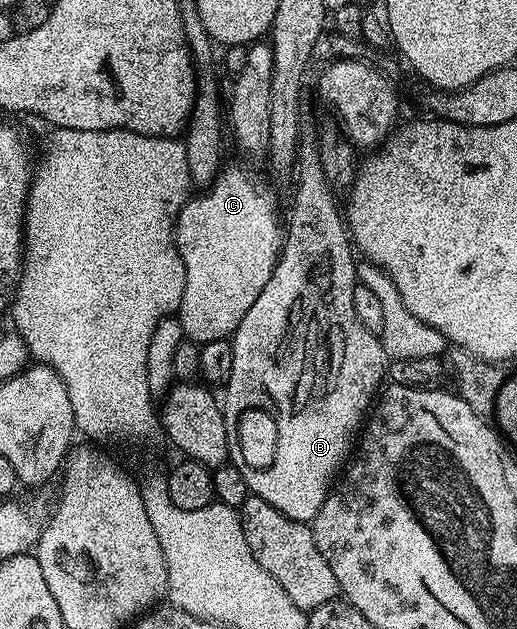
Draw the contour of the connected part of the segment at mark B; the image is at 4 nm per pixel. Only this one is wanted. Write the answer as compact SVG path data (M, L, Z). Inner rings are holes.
M303 140L299 144L296 158L297 173L298 190L294 193L294 210L290 213L290 225L288 221L284 229L282 254L278 257L272 279L268 279L268 283L264 283L264 291L260 291L256 303L252 303L252 307L248 307L248 315L244 315L244 319L240 319L240 327L236 327L236 331L232 335L230 341L232 353L231 375L224 386L226 398L223 396L220 404L222 406L222 417L226 420L228 451L230 452L229 464L235 465L240 471L240 475L244 475L244 483L250 489L251 494L264 499L264 503L276 507L276 511L280 511L288 519L310 523L313 522L314 516L320 511L320 507L335 484L340 470L347 464L348 458L355 448L356 438L371 412L372 402L387 376L388 358L379 334L368 331L368 327L364 327L364 323L360 323L360 319L356 319L356 307L354 306L354 286L358 275L358 265L356 260L354 261L356 253L352 248L352 242L348 236L346 222L341 213L339 202L338 205L334 202L334 193L330 190L330 185L332 186L331 178L327 177L324 167L320 163L318 147L313 140Z

